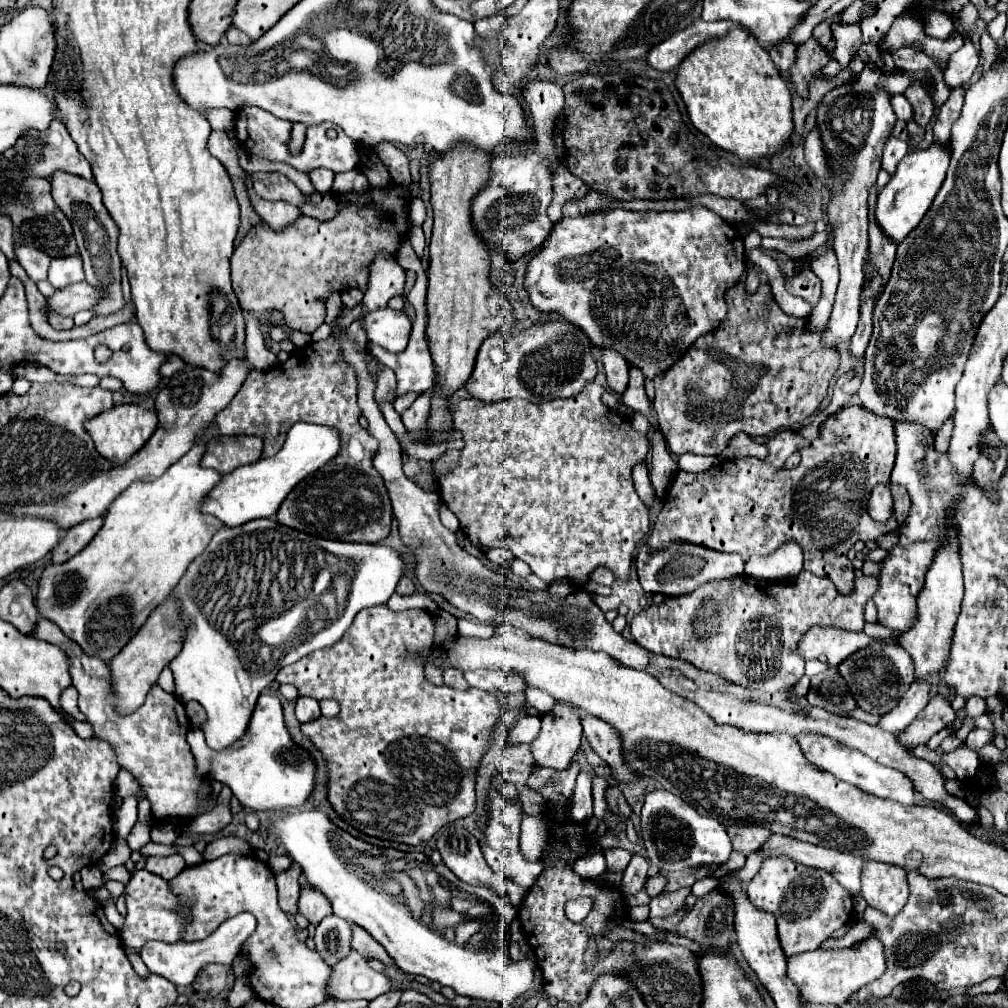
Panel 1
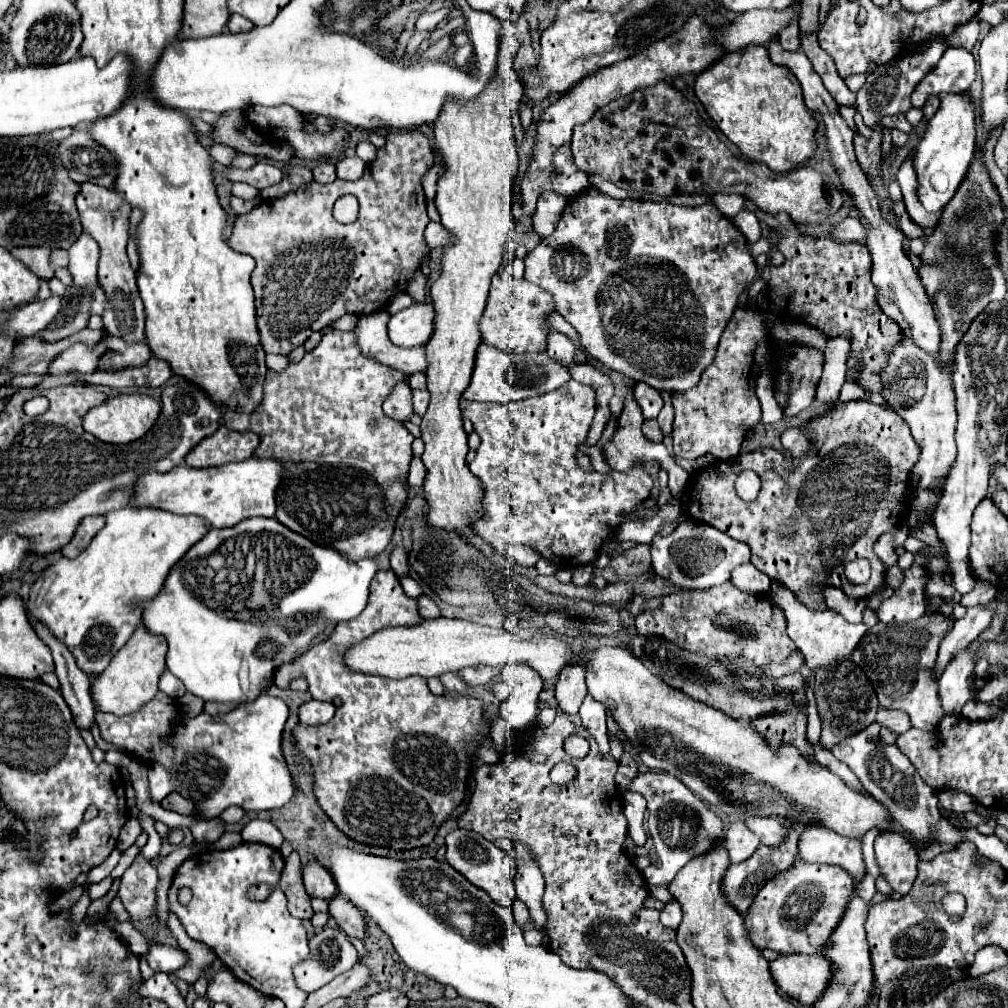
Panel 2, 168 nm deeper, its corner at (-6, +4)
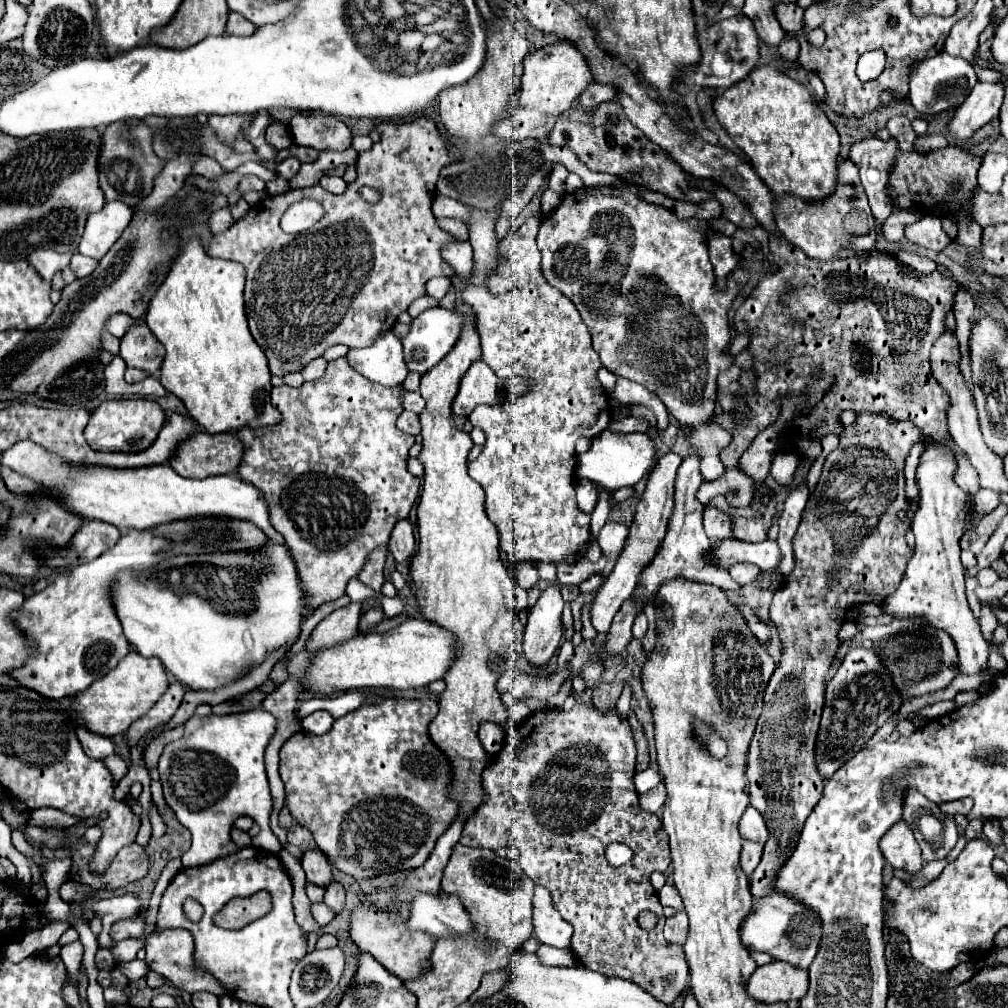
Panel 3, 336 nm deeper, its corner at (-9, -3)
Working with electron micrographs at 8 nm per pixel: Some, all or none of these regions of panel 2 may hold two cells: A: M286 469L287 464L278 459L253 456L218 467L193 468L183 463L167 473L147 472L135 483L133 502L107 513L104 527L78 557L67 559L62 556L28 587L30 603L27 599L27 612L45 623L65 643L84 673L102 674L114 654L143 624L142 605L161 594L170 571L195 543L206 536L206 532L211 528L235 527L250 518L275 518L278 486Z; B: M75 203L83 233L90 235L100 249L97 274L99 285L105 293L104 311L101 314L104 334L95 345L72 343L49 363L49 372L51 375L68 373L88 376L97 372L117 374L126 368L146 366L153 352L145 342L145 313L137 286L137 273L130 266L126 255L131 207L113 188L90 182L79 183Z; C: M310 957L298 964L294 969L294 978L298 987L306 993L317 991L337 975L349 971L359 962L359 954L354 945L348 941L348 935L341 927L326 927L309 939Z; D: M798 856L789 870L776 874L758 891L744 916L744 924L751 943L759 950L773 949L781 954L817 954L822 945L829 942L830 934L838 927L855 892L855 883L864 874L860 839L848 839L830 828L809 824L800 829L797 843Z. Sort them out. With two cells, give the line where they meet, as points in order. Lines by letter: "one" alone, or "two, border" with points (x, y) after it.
A: two, border (132, 503), (155, 506), (171, 510), (177, 514), (196, 514), (201, 516), (211, 527)
B: two, border (104, 333), (123, 337), (130, 342), (144, 342)
C: one
D: two, border (797, 858), (807, 862), (837, 864), (857, 881)

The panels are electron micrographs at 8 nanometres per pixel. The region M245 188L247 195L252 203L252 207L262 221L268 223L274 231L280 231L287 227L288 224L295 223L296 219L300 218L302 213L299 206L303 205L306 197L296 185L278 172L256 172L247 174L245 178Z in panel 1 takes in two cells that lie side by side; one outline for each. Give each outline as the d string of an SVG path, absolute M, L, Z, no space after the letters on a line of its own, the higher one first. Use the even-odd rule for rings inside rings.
M256 172L251 174L253 189L268 201L287 201L297 206L304 204L306 197L296 185L278 172Z
M247 174L245 178L245 188L254 211L274 231L280 231L287 227L288 224L295 223L296 219L299 219L300 215L302 215L299 206L293 203L287 201L273 202L260 197L253 189L251 174Z

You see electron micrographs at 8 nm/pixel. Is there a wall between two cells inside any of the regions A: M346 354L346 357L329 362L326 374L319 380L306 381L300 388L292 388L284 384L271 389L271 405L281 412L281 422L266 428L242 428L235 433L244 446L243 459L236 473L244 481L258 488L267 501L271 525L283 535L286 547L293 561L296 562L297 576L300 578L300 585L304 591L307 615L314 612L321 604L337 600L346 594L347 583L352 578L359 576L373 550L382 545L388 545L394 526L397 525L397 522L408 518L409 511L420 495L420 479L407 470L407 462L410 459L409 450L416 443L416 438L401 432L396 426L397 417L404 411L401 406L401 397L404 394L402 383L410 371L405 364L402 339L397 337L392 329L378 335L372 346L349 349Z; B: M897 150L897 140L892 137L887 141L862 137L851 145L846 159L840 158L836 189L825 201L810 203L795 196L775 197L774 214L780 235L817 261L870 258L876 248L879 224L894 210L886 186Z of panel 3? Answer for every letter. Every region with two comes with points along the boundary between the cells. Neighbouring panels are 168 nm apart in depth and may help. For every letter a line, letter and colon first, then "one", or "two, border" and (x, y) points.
A: two, border (346, 357), (346, 361), (354, 369), (371, 381), (387, 386), (401, 385)
B: two, border (848, 156), (857, 166), (861, 187), (864, 190), (870, 212), (878, 224)

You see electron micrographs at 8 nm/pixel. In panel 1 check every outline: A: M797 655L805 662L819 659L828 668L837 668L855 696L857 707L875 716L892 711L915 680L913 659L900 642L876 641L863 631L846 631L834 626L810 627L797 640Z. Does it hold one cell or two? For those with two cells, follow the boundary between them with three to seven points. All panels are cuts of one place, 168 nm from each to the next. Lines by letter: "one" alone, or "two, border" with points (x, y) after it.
A: two, border (875, 641), (852, 652), (837, 668)

